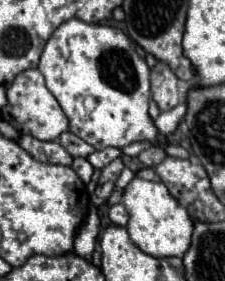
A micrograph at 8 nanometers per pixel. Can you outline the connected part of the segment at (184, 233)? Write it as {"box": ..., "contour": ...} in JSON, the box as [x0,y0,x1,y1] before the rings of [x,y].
{"box":[118,178,193,258],"contour":[[[133,178],[123,190],[121,202],[118,204],[125,204],[127,208],[127,214],[129,214],[127,232],[129,232],[131,242],[145,254],[151,254],[155,258],[167,258],[167,256],[181,258],[189,250],[193,220],[189,218],[185,208],[177,204],[177,200],[169,194],[163,182],[149,182],[143,178]]]}

